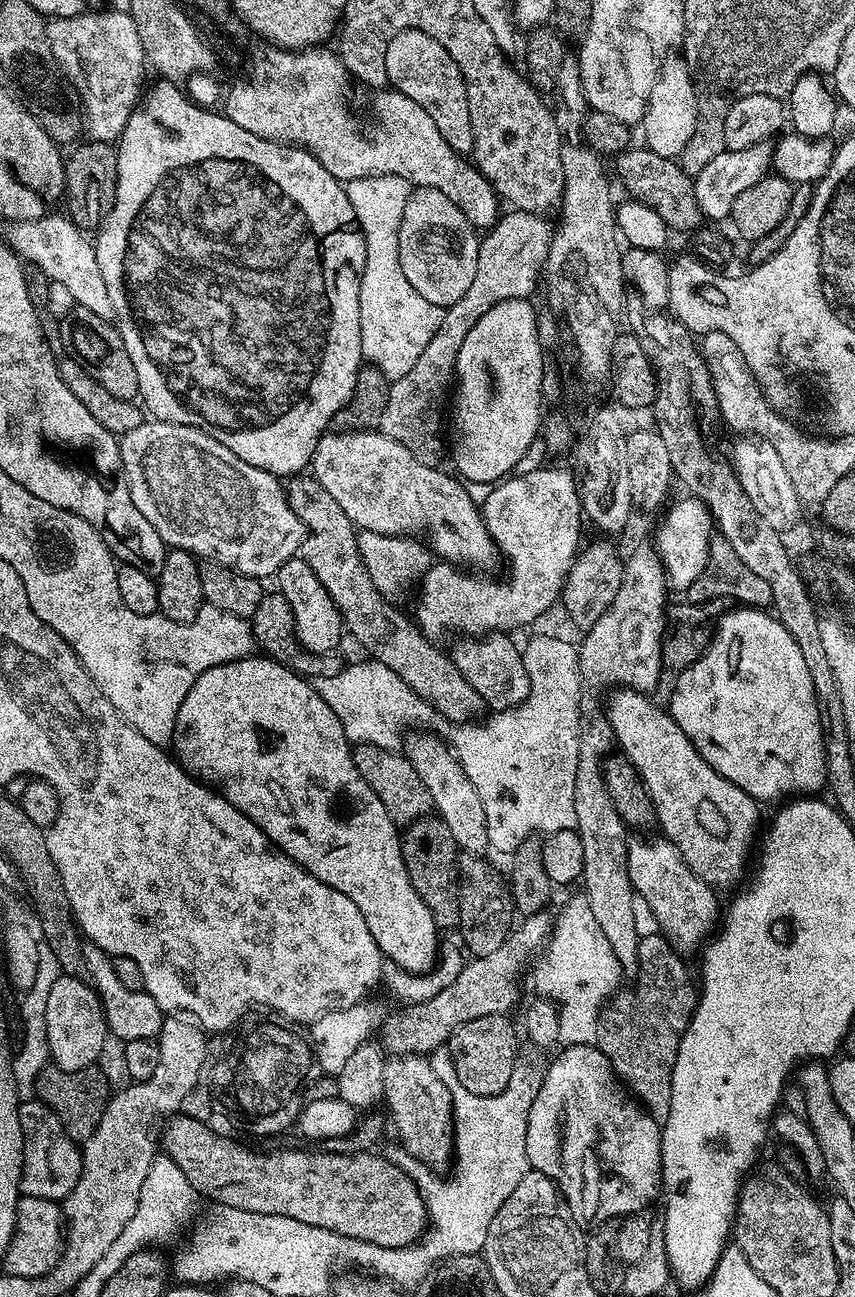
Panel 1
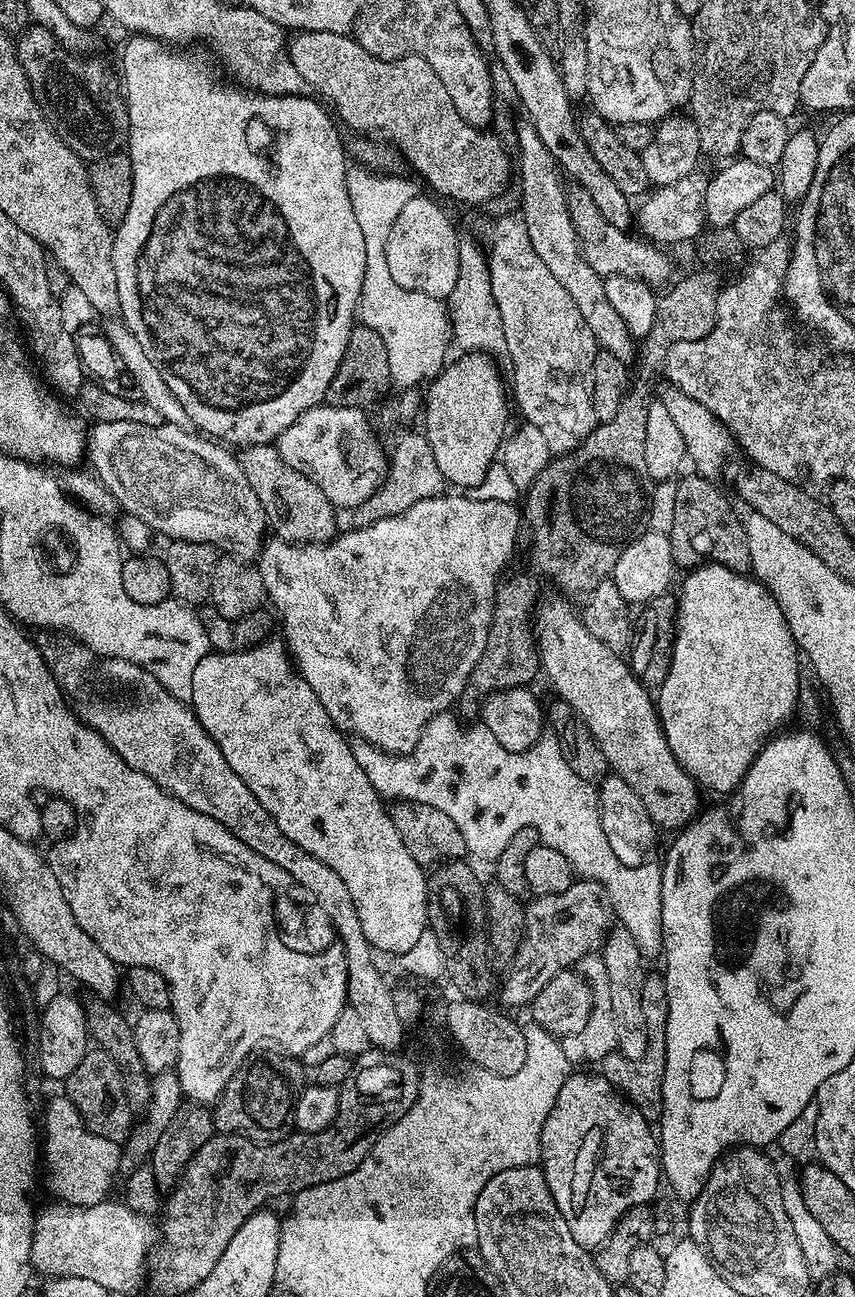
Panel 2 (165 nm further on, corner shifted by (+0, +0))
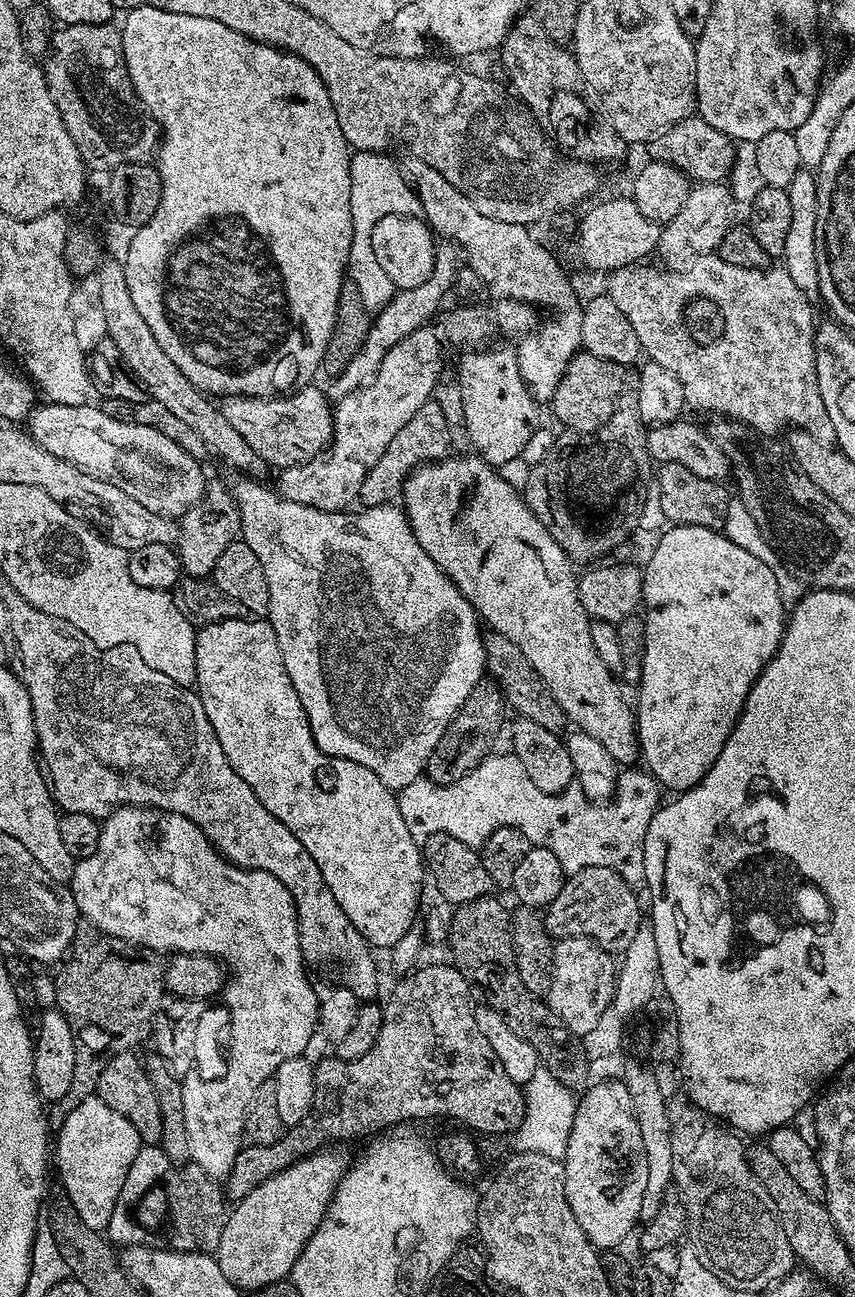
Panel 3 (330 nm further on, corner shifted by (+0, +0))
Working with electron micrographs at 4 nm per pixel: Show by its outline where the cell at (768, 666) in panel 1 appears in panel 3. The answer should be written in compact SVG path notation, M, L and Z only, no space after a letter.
M677 524L669 527L669 532L656 544L648 565L643 565L644 595L642 597L642 619L644 621L644 665L642 678L638 685L640 701L635 701L636 736L640 740L639 759L644 760L643 767L651 772L657 784L665 789L673 788L673 793L679 794L693 788L700 779L714 766L718 754L722 754L722 746L726 746L726 738L736 728L736 720L744 711L744 703L759 678L760 671L776 656L778 646L784 637L786 623L786 605L780 597L780 579L776 576L773 565L762 562L762 558L754 558L750 550L742 550L742 546L734 546L723 531L702 526L686 526Z

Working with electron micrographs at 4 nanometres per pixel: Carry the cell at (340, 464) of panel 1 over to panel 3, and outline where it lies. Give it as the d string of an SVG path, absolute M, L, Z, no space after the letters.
M300 386L291 394L230 396L223 401L222 411L226 422L230 422L230 426L242 434L242 438L246 438L248 445L269 466L283 470L323 453L332 439L334 408L326 392L324 397L323 390L316 387Z

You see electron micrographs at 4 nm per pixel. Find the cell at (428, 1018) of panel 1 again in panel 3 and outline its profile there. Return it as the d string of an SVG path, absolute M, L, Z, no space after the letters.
M590 866L586 870L569 875L564 882L564 888L554 898L554 902L549 904L543 913L544 928L548 935L553 938L563 938L565 936L589 936L590 939L600 948L604 948L613 954L623 954L630 942L633 941L634 934L637 933L642 921L640 915L640 900L636 897L637 889L623 880L618 872L606 866Z

